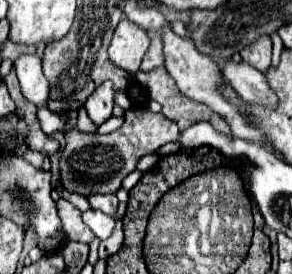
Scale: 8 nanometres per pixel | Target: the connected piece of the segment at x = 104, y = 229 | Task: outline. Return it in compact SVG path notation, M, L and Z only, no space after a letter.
M97 209L85 211L83 221L99 239L107 239L115 229L115 219L111 215L105 215L103 211L97 211Z

